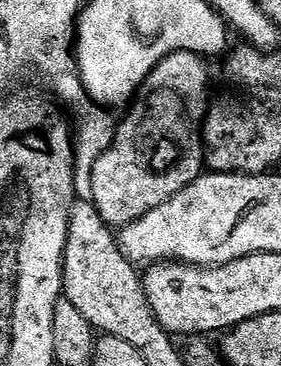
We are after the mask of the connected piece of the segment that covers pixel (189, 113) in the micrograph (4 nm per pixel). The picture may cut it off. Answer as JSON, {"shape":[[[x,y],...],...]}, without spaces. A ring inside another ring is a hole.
{"shape":[[[195,52],[163,58],[145,79],[143,95],[118,123],[113,144],[95,162],[91,203],[110,228],[126,228],[202,176],[203,125],[211,107],[209,68],[204,62]]]}

